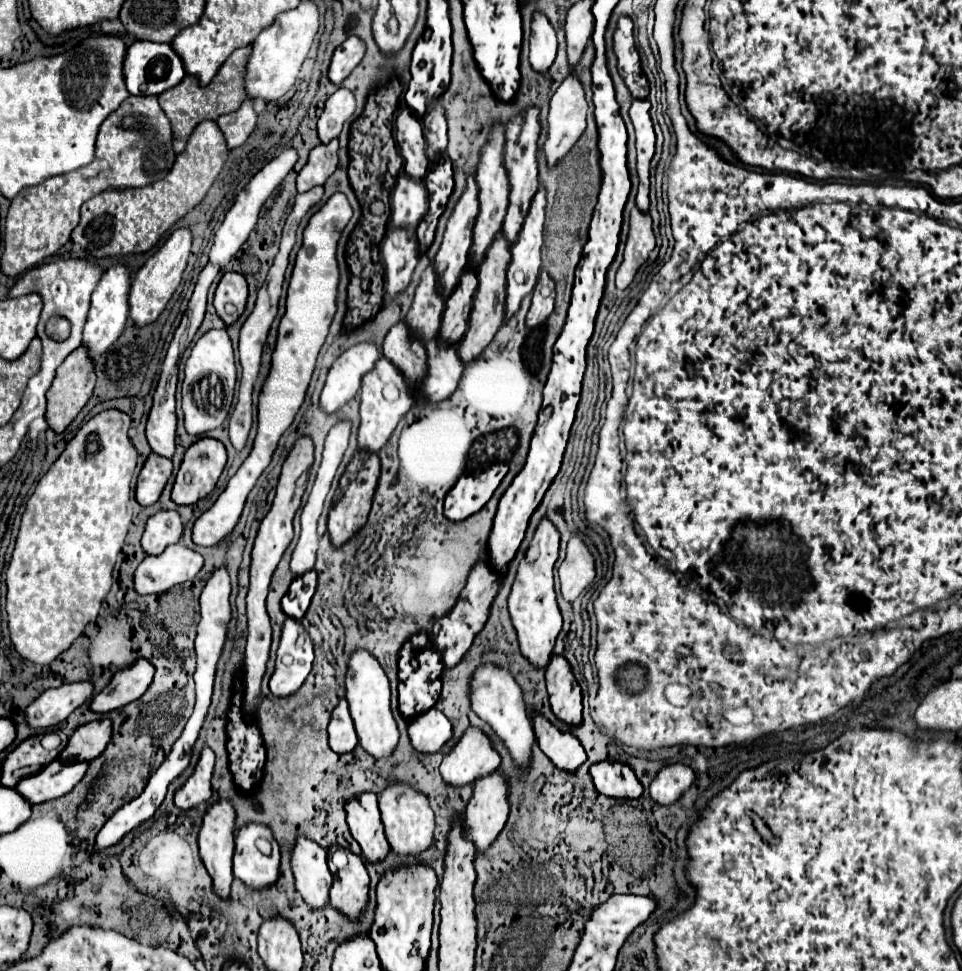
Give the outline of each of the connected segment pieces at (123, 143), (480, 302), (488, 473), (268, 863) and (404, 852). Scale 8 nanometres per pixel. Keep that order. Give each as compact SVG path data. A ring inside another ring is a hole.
M129 96L109 114L99 128L95 152L95 160L85 168L45 180L37 188L25 188L25 192L19 192L11 200L5 222L5 250L1 256L1 272L5 276L19 278L67 244L73 228L79 224L79 210L89 198L107 190L143 188L169 174L175 162L173 134L157 96Z
M497 232L493 244L489 246L489 250L485 252L485 258L479 266L477 278L479 278L479 286L473 298L473 310L471 310L471 318L469 318L469 328L465 332L465 336L459 340L461 344L461 360L463 362L471 362L473 358L477 358L485 346L493 340L495 332L499 330L499 326L505 320L505 288L507 288L507 266L511 260L511 244L509 240L503 236L503 232Z
M495 462L483 470L479 468L463 474L445 498L445 516L449 520L465 520L479 512L489 502L505 474L507 464L503 462Z
M245 824L239 828L235 836L235 852L233 852L233 874L243 880L249 888L263 888L271 886L277 876L279 876L279 848L277 842L273 840L273 834L269 826L265 824ZM257 838L267 838L273 842L273 854L263 856L255 840Z
M389 782L385 790L379 794L379 810L381 820L385 826L387 842L391 844L391 850L399 856L413 856L423 850L427 850L433 844L433 810L429 808L429 800L423 792L415 790L409 784L401 782Z

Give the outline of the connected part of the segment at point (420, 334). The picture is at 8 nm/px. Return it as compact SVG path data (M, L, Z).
M429 264L415 290L413 306L411 306L405 322L417 334L417 338L421 338L425 342L427 336L439 334L443 308L445 308L445 296L439 292L433 264Z

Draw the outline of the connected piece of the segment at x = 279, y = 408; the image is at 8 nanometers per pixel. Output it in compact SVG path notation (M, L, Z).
M337 192L333 194L321 210L317 210L311 218L307 228L303 230L303 246L297 252L295 268L291 274L289 290L287 290L287 308L279 322L277 330L277 344L271 358L271 370L269 376L263 382L261 394L259 394L259 426L257 436L253 442L253 450L247 456L247 460L241 464L237 474L227 482L227 488L221 492L217 502L203 512L197 522L193 524L193 536L191 540L199 546L215 546L221 538L225 538L237 524L245 498L249 490L253 488L255 480L261 476L261 472L269 466L271 456L277 448L277 442L281 434L291 426L299 406L303 404L317 354L327 338L329 324L333 320L333 314L337 310L337 284L339 284L339 270L337 270L337 242L341 238L343 228L347 226L353 210L347 202L347 198Z

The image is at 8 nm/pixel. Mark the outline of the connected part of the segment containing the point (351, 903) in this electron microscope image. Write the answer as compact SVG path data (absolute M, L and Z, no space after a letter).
M343 848L347 854L347 866L339 870L329 858L329 870L333 874L331 904L349 918L359 918L369 900L369 874L365 870L363 858Z

